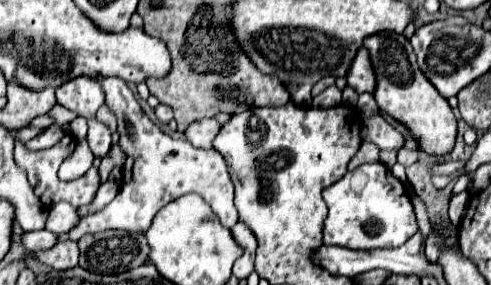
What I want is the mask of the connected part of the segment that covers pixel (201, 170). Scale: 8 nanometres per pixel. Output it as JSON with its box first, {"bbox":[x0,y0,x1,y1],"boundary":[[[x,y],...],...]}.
{"bbox":[69,77,239,241],"boundary":[[[109,77],[99,79],[99,83],[105,93],[105,103],[117,115],[117,131],[121,135],[119,145],[127,153],[127,161],[123,165],[123,181],[119,195],[105,209],[83,217],[79,225],[69,231],[69,239],[79,241],[85,233],[93,235],[105,229],[145,233],[161,207],[187,193],[199,193],[211,205],[221,223],[231,229],[239,220],[239,216],[234,205],[234,185],[223,157],[215,149],[195,149],[185,139],[175,141],[169,135],[161,133],[159,127],[143,113],[137,99],[133,97],[133,91],[123,79]]]}

